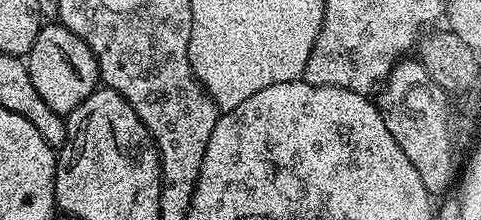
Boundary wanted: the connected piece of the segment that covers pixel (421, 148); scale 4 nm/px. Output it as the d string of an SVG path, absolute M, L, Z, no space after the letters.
M407 57L390 70L390 76L381 84L376 106L380 117L384 117L384 125L388 125L388 133L392 133L396 145L404 149L404 157L412 161L412 169L420 173L424 189L428 189L432 197L446 195L456 179L456 160L451 156L453 133L450 132L449 121L452 103L444 89L428 75L417 58Z

